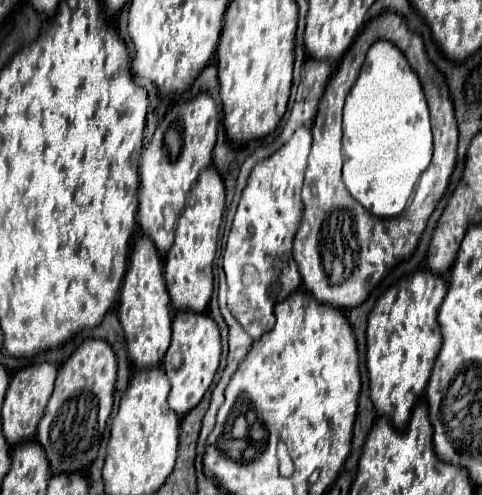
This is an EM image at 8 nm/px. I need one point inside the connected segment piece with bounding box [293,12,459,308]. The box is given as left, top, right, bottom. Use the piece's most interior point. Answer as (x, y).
(332, 216)

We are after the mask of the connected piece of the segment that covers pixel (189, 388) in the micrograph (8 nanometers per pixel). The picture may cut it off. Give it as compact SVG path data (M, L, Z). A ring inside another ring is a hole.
M177 312L177 316L173 318L173 340L163 358L163 370L171 382L169 406L179 416L185 416L189 410L193 410L201 402L203 394L209 390L215 372L219 368L219 354L221 354L221 338L213 318L207 314Z

